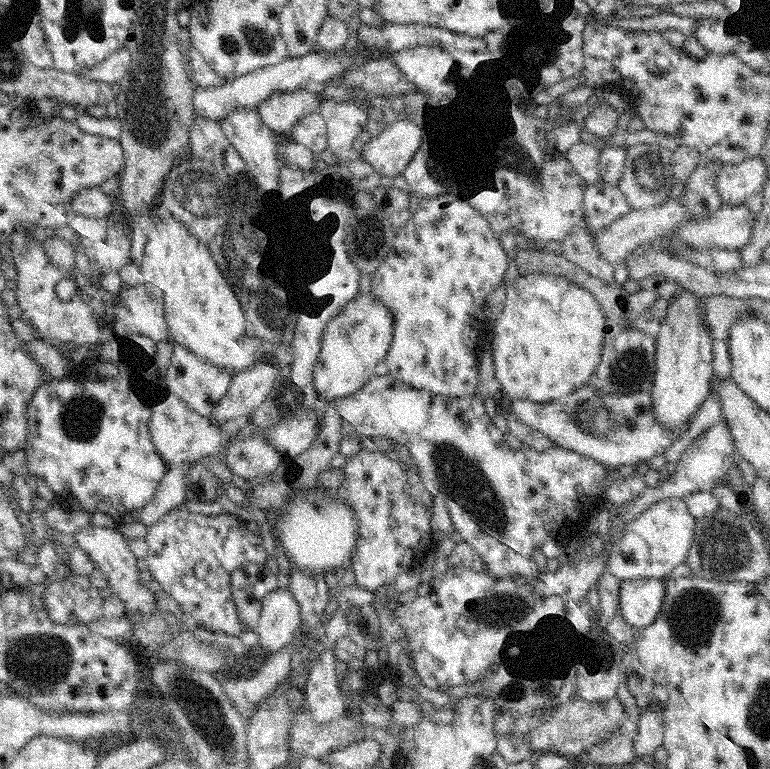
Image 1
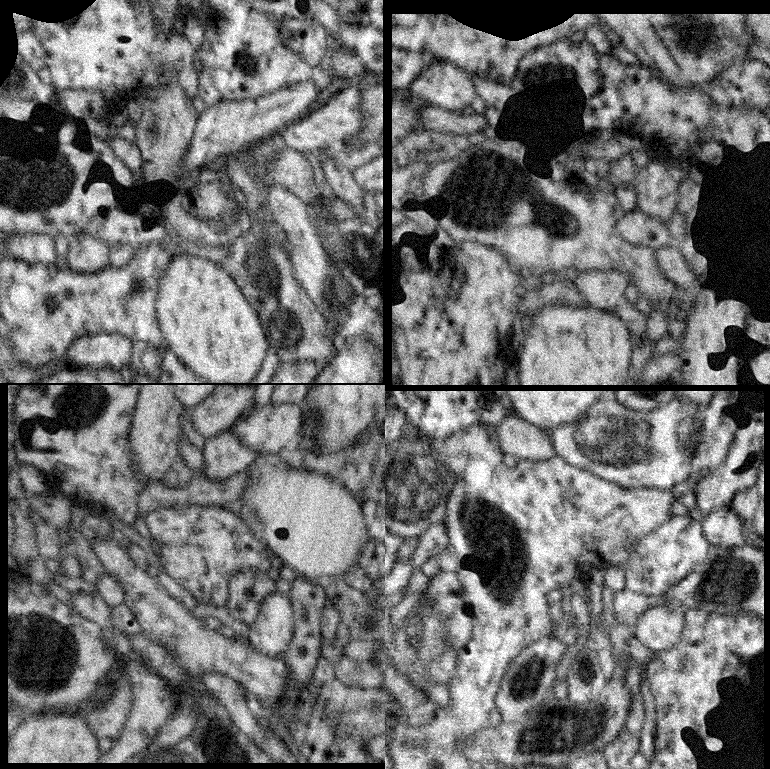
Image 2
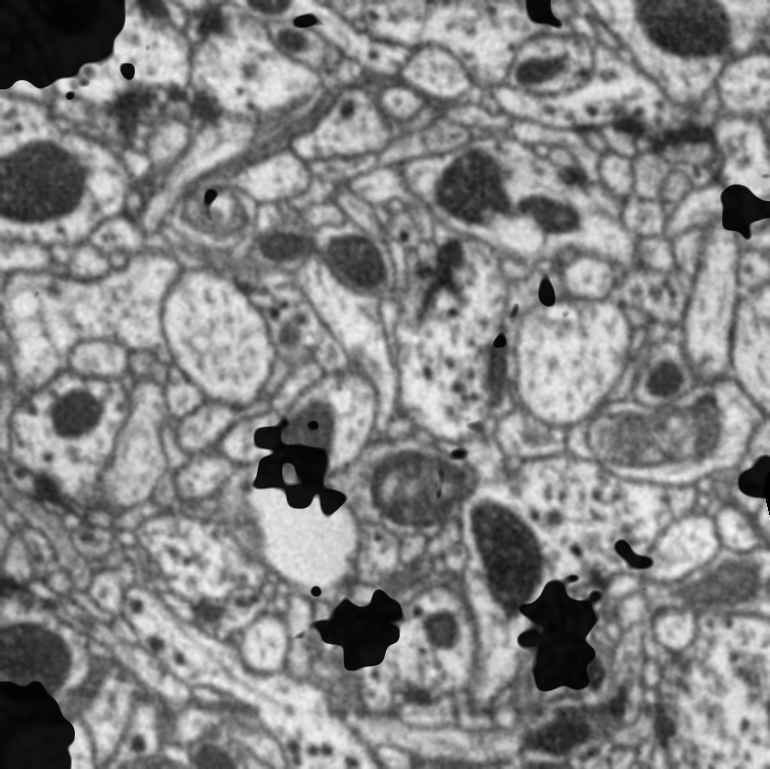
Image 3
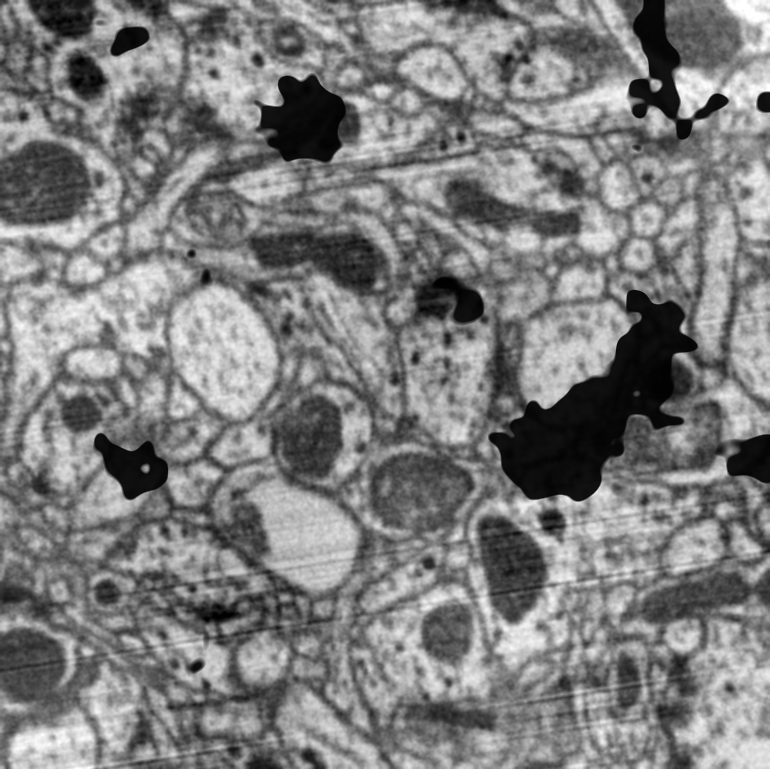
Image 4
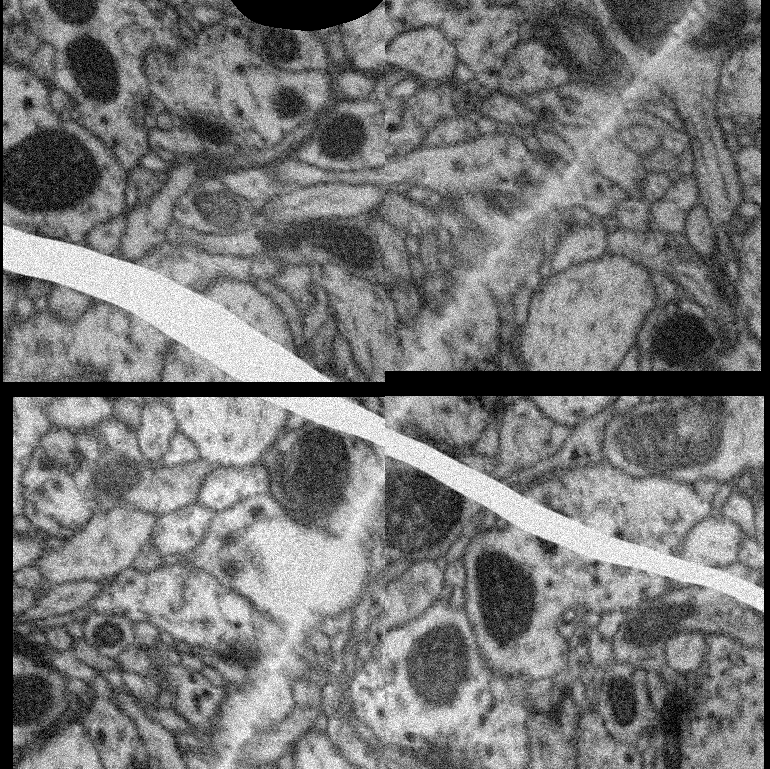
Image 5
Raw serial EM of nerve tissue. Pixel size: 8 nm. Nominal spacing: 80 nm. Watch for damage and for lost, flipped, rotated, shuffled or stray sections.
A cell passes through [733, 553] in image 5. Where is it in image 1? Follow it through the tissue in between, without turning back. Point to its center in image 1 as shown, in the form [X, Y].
[668, 527]

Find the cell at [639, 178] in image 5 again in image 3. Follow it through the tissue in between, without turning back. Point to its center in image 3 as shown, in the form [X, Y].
[616, 171]

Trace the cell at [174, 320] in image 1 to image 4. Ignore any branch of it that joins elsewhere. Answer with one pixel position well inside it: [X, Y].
[223, 347]

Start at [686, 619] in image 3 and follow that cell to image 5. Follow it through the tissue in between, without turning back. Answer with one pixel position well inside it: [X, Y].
[685, 652]

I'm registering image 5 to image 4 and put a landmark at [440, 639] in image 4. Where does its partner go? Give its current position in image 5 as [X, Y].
[427, 668]

